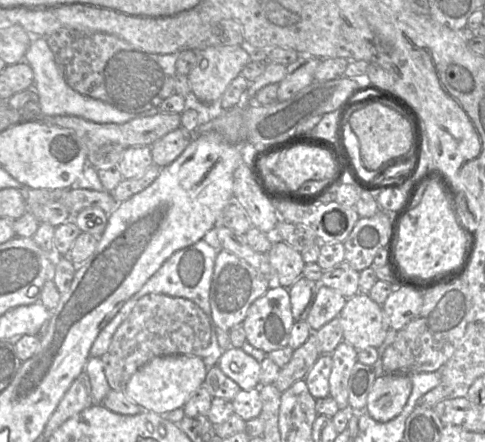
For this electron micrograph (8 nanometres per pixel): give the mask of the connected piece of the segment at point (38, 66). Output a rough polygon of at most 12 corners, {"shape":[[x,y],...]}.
{"shape":[[32,36],[24,61],[43,117],[68,115],[123,124],[161,112],[127,113],[77,92],[45,37]]}

